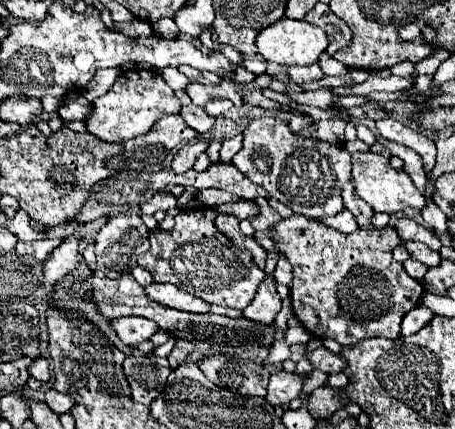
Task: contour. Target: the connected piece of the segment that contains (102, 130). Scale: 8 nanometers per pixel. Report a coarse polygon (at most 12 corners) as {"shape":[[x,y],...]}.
{"shape":[[122,72],[88,132],[122,142],[182,104],[158,72]]}

